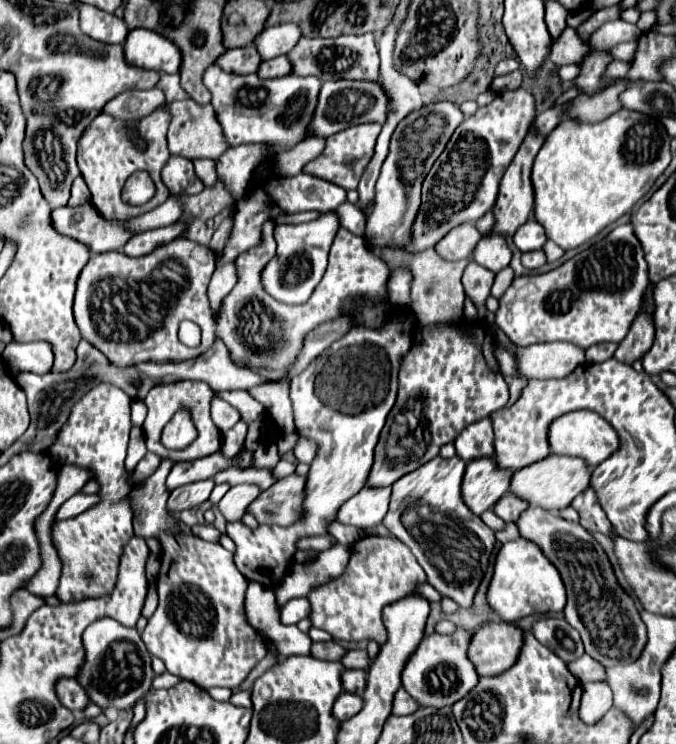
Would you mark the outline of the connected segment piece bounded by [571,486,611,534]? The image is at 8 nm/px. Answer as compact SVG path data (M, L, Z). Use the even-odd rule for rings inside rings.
M591 486L587 490L583 490L583 494L579 494L579 498L575 498L575 502L571 502L571 506L579 512L585 530L601 532L601 534L611 532L611 522L603 514L603 510L601 510L601 506L597 502L597 496L595 496Z

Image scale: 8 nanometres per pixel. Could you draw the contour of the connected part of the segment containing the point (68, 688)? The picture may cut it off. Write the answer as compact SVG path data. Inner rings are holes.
M59 678L59 682L55 682L55 692L59 702L69 710L83 710L87 704L87 694L75 678Z

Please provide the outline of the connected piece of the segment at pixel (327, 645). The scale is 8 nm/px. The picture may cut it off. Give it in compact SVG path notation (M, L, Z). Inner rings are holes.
M313 642L311 646L311 656L319 660L341 660L345 654L345 648L341 648L337 642Z

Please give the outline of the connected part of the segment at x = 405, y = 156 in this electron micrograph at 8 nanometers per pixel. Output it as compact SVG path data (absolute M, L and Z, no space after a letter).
M435 102L427 104L415 112L411 112L391 136L389 156L383 162L381 176L377 180L375 204L373 210L367 214L365 238L377 246L409 246L411 244L411 226L415 224L419 206L421 206L421 184L431 170L433 162L443 152L449 136L459 126L465 116L461 110L451 102Z

